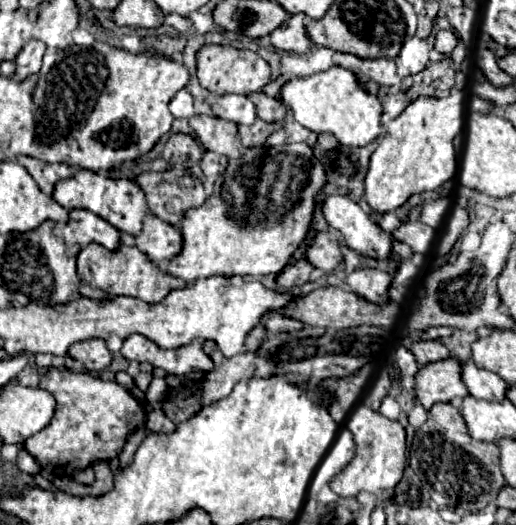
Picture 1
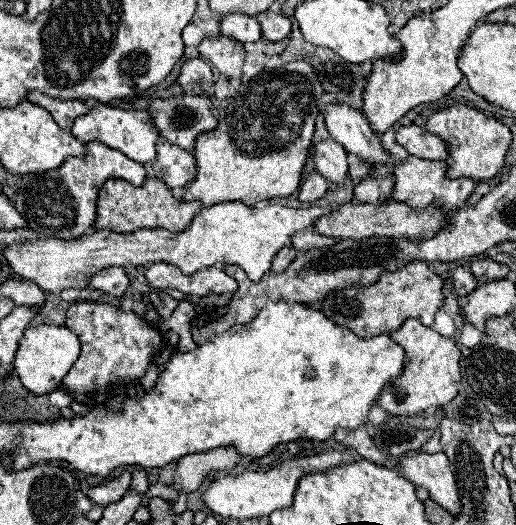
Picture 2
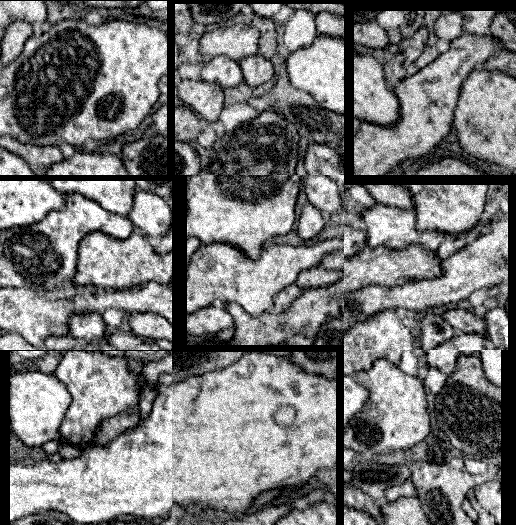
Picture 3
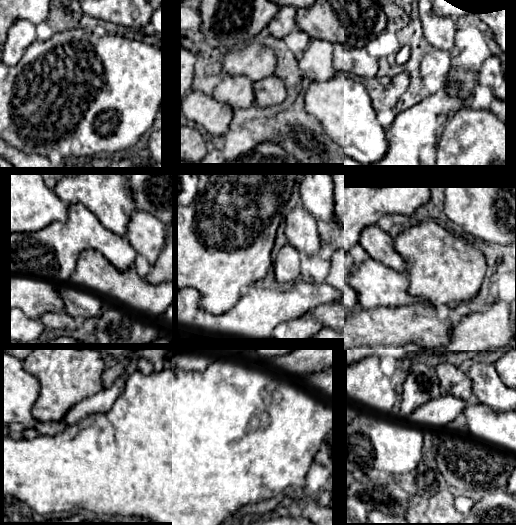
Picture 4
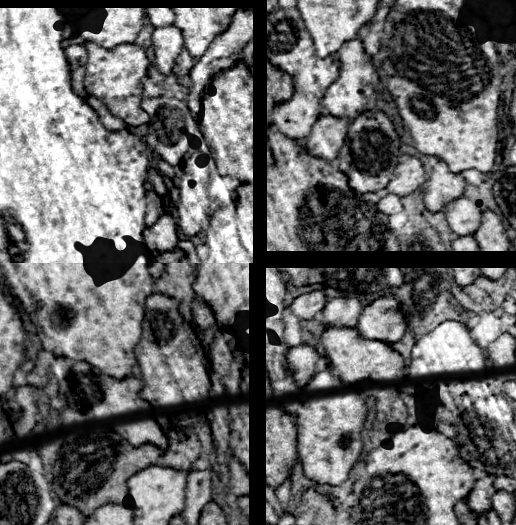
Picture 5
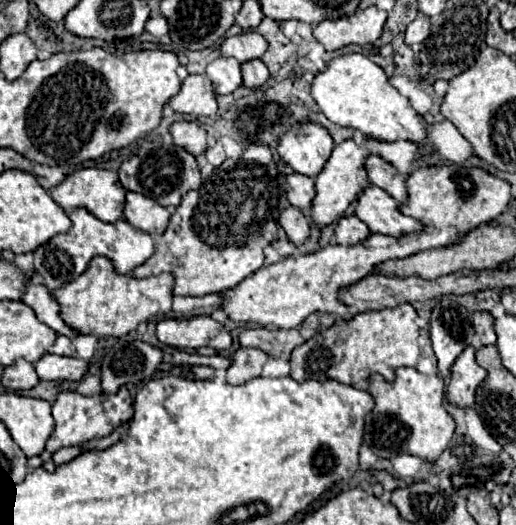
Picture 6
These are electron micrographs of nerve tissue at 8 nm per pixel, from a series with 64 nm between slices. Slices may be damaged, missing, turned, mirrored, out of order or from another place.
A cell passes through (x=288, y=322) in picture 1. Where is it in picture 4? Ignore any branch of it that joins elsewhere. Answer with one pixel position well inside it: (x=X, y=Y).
(x=305, y=330)

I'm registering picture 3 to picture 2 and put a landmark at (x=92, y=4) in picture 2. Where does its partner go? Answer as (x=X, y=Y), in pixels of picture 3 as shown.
(x=67, y=50)

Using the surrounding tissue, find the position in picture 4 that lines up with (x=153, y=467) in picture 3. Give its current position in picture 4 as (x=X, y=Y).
(x=120, y=462)

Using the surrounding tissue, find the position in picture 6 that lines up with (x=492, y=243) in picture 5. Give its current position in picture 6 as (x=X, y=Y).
(x=247, y=46)

